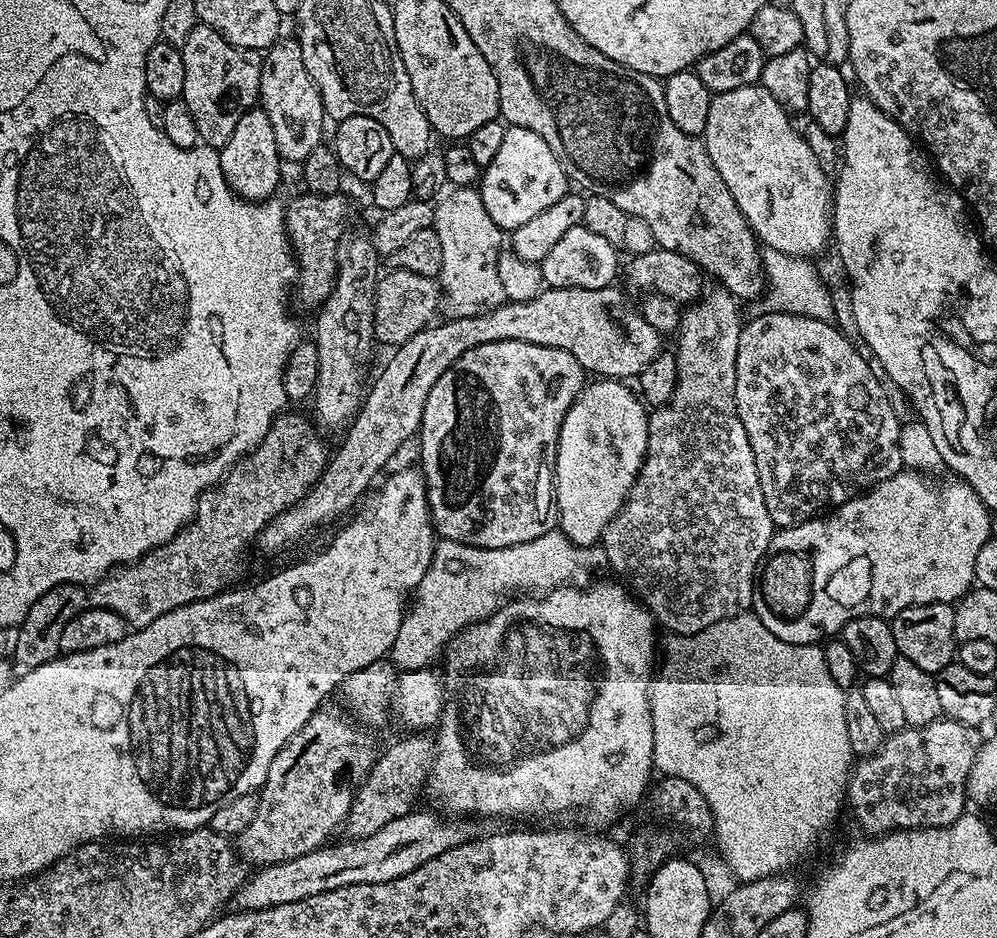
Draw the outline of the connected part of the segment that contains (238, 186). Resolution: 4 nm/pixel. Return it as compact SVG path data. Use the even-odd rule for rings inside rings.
M252 108L242 118L238 118L238 126L234 126L234 134L230 134L230 142L219 149L222 174L230 186L230 190L241 200L259 202L275 197L276 187L280 184L280 167L282 161L274 142L274 130L270 127L270 118L266 118L263 108Z

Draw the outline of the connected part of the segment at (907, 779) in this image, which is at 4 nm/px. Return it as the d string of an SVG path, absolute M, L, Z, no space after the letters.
M941 718L922 728L891 733L872 756L861 759L848 777L847 807L868 834L901 828L945 828L965 815L968 775L981 748L977 729Z

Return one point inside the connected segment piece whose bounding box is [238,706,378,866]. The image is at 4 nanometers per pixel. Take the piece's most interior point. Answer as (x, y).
(312, 783)

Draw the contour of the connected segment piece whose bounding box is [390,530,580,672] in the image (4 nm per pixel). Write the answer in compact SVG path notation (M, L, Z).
M553 530L542 534L542 538L534 538L530 542L522 542L518 546L510 546L509 548L475 548L469 544L463 544L462 542L454 542L453 540L445 540L443 538L437 539L436 549L432 555L432 561L430 566L426 570L426 574L422 578L422 582L416 588L414 593L414 599L411 601L410 607L405 611L404 619L408 621L408 624L402 622L402 626L398 630L398 638L394 638L392 643L392 650L390 653L390 659L393 664L396 665L397 669L405 672L414 672L420 669L427 669L432 664L431 660L439 654L440 651L445 651L446 645L455 637L457 634L465 631L469 626L489 617L493 612L497 611L501 607L500 595L503 592L512 592L515 588L528 588L532 587L536 594L547 594L554 588L565 587L580 572L580 564L572 557L574 553L573 545L569 544L568 539L564 537L564 533L559 530Z

